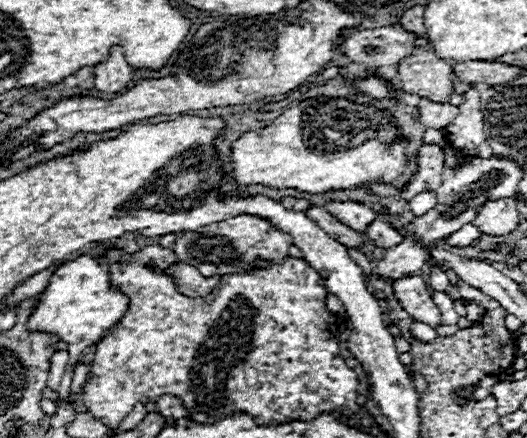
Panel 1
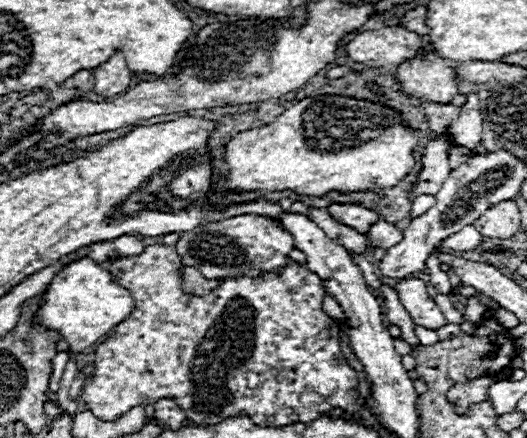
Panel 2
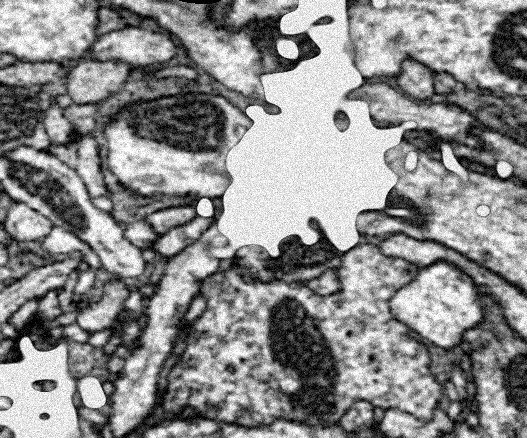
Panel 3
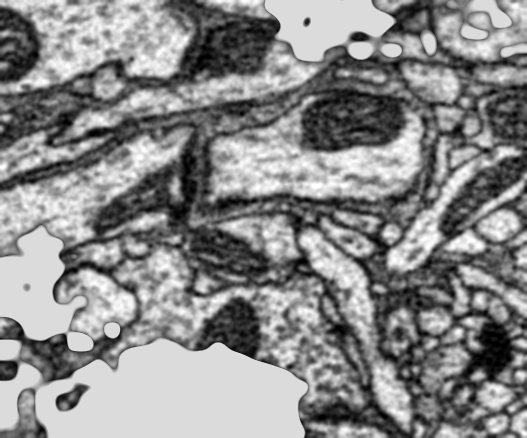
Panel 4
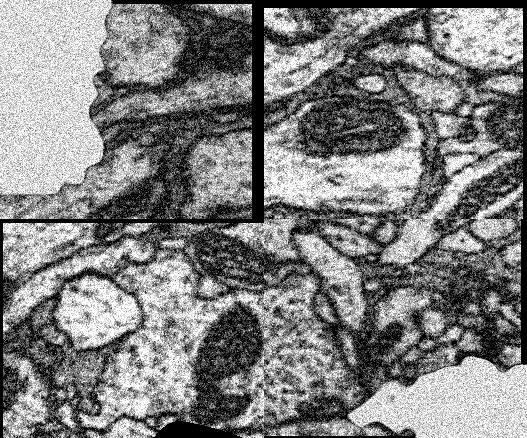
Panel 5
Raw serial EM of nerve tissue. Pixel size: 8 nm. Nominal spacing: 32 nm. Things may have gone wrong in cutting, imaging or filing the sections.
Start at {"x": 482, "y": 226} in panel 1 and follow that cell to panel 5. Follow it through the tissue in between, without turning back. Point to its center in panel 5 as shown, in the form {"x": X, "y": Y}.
{"x": 494, "y": 223}

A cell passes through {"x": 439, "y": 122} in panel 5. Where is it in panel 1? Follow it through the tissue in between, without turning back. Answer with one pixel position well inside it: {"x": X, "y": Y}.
{"x": 435, "y": 116}

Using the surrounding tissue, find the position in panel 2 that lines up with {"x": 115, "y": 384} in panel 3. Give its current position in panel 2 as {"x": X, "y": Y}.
{"x": 411, "y": 384}

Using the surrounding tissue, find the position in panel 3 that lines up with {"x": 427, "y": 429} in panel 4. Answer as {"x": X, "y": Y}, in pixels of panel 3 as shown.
{"x": 99, "y": 429}

